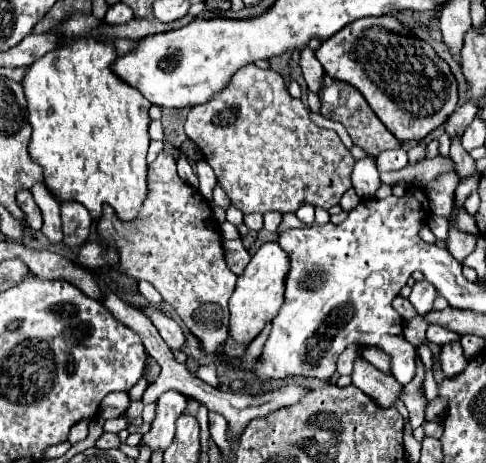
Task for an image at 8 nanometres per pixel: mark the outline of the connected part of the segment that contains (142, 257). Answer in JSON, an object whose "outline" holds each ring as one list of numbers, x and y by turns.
{"outline":[[161,151,147,175,149,193,143,203,143,213,129,223,115,217,115,211,105,205,97,231,107,247,119,251,119,265,135,281,149,281,167,301,185,327,199,339,205,355,217,351,219,343,229,337,229,297,237,277,227,269,221,247,219,223,215,221,209,203,197,189,183,183,177,175,177,165,171,153]]}

